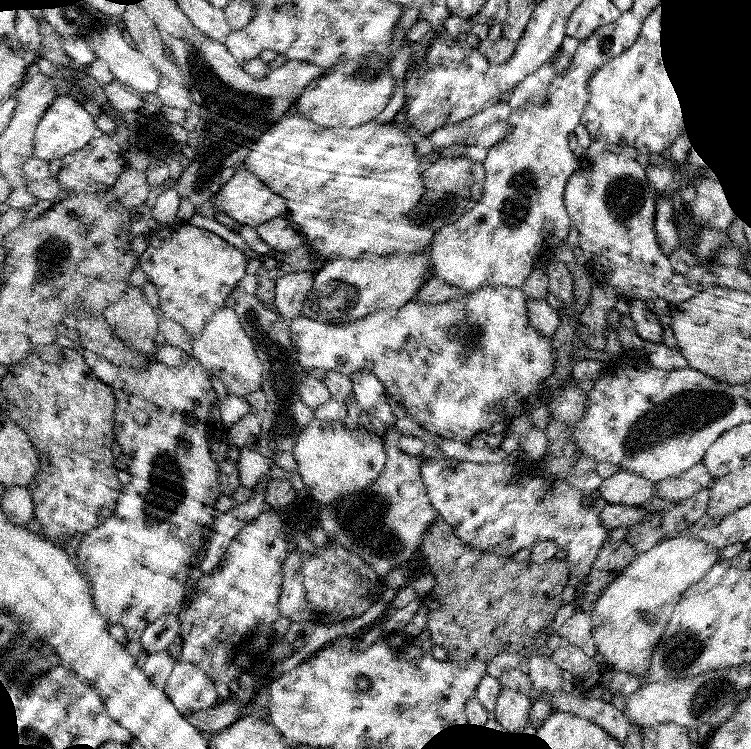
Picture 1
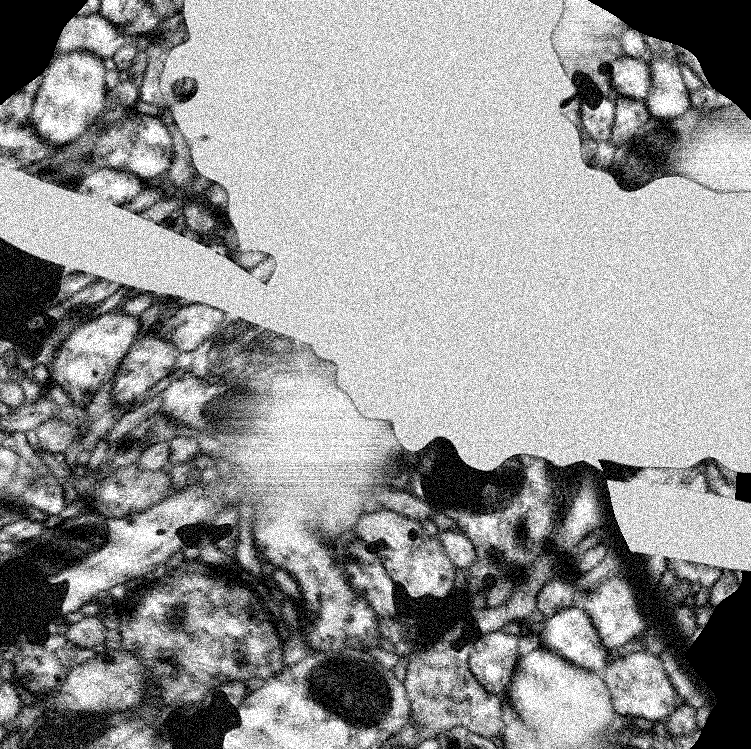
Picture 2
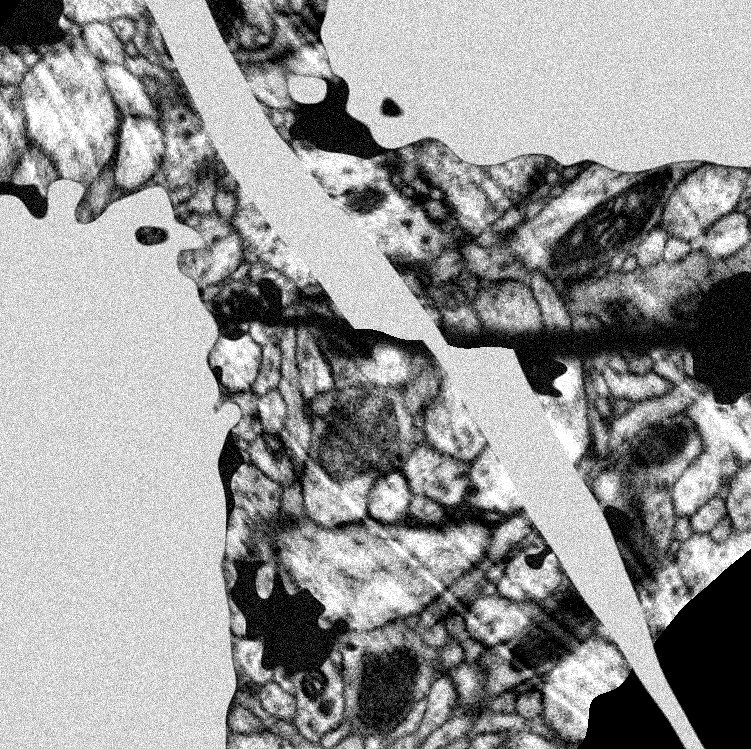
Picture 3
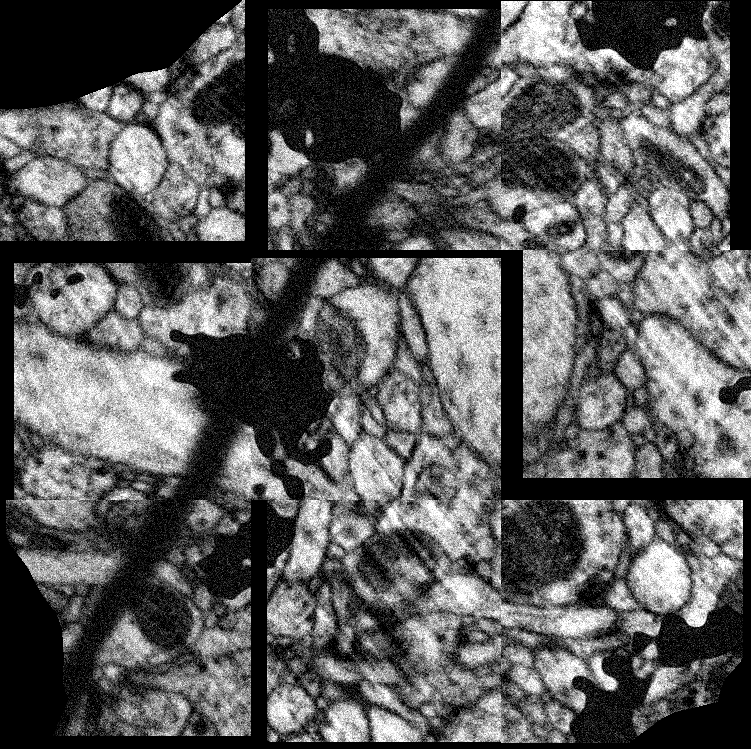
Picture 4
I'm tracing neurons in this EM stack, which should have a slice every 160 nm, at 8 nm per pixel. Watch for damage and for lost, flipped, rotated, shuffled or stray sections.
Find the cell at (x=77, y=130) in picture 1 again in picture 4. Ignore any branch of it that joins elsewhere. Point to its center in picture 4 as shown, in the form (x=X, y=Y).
(x=139, y=158)

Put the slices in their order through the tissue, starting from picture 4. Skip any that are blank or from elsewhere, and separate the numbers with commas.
4, 2, 3, 1

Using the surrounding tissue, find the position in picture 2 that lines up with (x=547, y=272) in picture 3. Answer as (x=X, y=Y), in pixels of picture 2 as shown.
(x=95, y=531)

